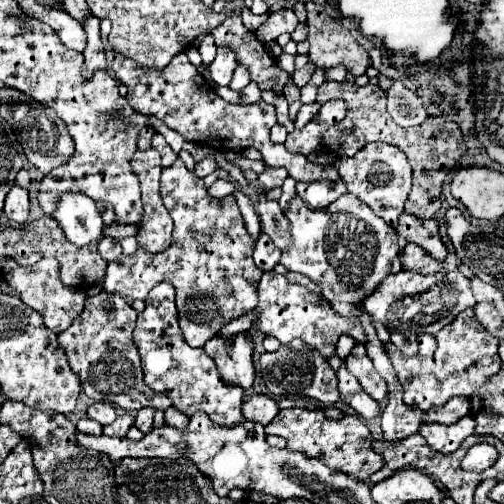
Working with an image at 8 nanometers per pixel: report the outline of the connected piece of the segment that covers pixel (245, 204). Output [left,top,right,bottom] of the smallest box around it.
[234,190,262,240]

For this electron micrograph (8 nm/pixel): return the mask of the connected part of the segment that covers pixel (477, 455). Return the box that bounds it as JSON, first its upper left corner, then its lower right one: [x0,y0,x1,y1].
[462,442,498,473]

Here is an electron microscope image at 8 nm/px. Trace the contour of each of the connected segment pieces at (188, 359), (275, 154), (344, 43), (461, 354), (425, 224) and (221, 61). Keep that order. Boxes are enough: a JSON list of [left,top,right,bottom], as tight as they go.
[[134,282,246,426],[112,52,340,182],[306,2,370,76],[390,308,502,410],[396,214,448,262],[208,46,238,86]]

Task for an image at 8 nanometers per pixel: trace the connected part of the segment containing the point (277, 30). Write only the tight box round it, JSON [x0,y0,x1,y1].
[256,10,298,44]

